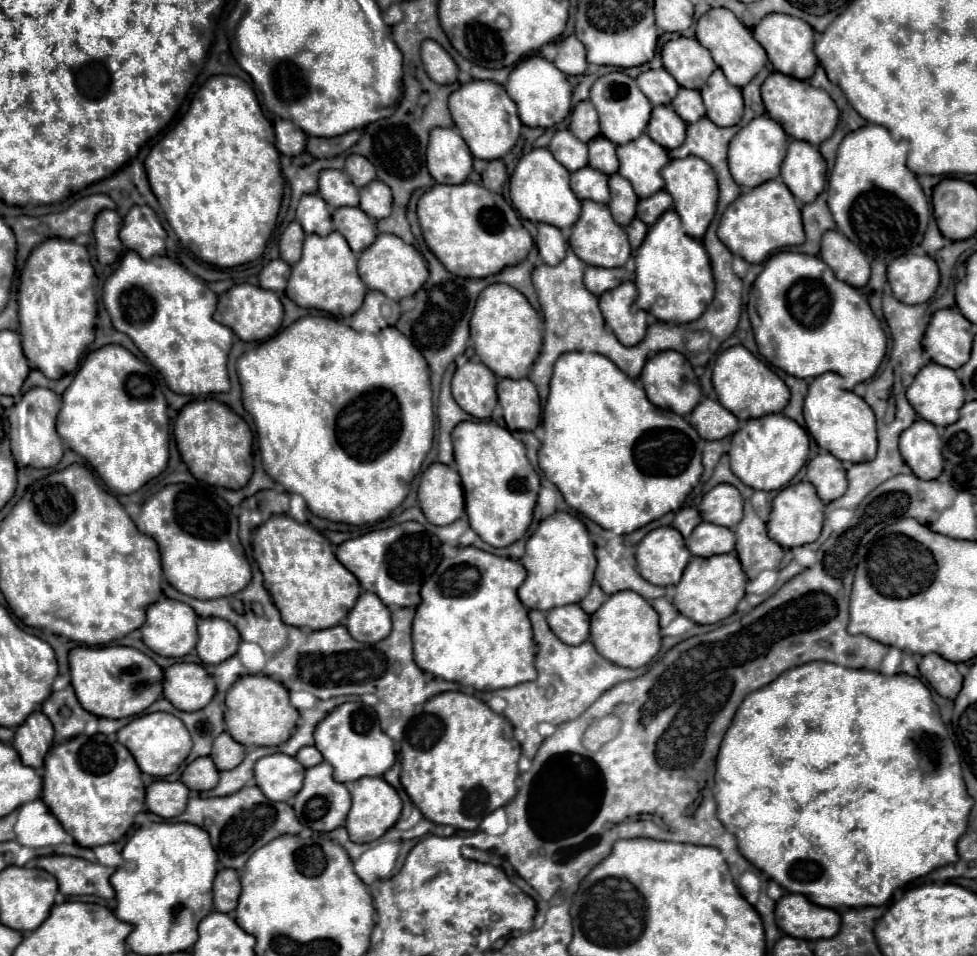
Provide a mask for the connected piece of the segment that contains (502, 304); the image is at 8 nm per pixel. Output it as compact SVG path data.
M494 283L486 287L470 317L470 337L480 361L498 377L522 379L542 347L542 321L528 299L514 287Z

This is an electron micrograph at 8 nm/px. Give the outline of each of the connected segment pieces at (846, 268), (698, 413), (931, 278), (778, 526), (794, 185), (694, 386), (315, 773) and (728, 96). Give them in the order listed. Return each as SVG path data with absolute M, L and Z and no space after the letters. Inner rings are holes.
M826 231L822 235L822 261L834 269L834 275L856 289L864 287L870 279L870 263L866 255L838 231Z
M708 397L700 401L698 407L686 419L706 441L724 439L728 435L734 435L738 429L738 419L728 409L724 409L718 401Z
M902 255L888 265L888 283L898 301L926 303L940 283L938 265L928 255Z
M800 481L796 485L784 487L776 499L772 501L772 511L767 522L767 533L770 539L778 541L782 547L802 547L806 543L814 543L820 537L824 523L824 503L820 501L814 485L808 481Z
M792 141L780 177L798 201L812 203L824 191L826 161L818 147L806 141Z
M660 351L654 357L650 357L650 361L646 361L646 365L642 369L640 381L642 381L644 389L646 389L648 399L654 405L658 405L660 409L674 411L678 415L690 413L696 407L696 403L700 401L700 397L702 397L700 387L698 387L698 379L696 379L696 375L692 371L692 365L678 351ZM690 403L692 403L692 409L690 409Z
M322 761L320 765L306 769L304 785L298 791L298 795L294 797L292 809L302 825L306 825L314 831L320 831L320 833L328 833L328 831L334 831L336 827L344 825L346 813L350 811L350 793L344 787L344 783L336 783L332 779L332 767L326 761Z
M716 69L706 87L700 91L704 105L706 105L706 117L714 121L718 127L732 127L738 125L744 113L744 101L738 87L730 85L720 69Z

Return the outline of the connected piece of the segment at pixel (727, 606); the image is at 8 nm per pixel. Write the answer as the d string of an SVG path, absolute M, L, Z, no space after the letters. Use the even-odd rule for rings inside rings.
M734 549L726 555L712 555L712 557L692 557L682 573L682 581L676 585L674 605L676 609L692 619L694 623L718 623L730 617L736 611L738 601L744 597L746 575Z

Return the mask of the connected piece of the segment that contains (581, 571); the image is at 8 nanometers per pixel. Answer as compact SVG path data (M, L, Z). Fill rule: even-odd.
M564 511L550 515L538 525L538 529L526 541L526 553L520 561L528 575L518 589L518 597L528 609L542 611L580 603L582 597L586 597L586 593L590 591L596 569L594 545L590 545L590 537L584 523Z

